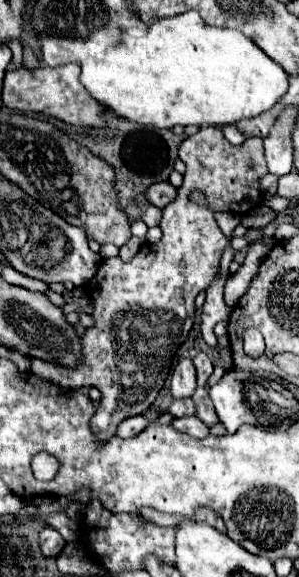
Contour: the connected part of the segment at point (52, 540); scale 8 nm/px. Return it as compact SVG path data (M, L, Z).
M45 527L39 533L39 551L43 557L57 557L63 551L63 547L65 547L65 541L55 529Z

